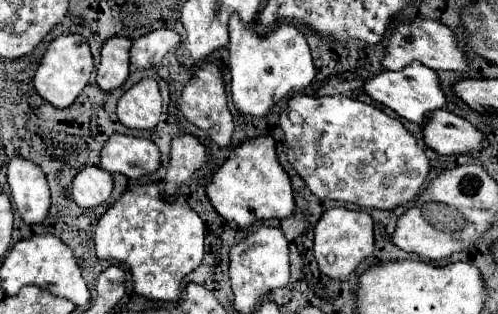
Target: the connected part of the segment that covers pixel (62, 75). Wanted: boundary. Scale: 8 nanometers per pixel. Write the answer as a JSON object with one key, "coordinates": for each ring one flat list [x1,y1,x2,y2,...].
{"coordinates":[[63,35,63,37,57,37,47,47,47,51,39,63,39,69,33,77,33,83,35,83,37,93,45,101,49,101,57,109,65,109,85,89,91,71,93,71,93,57,89,51,89,43,81,35]]}

